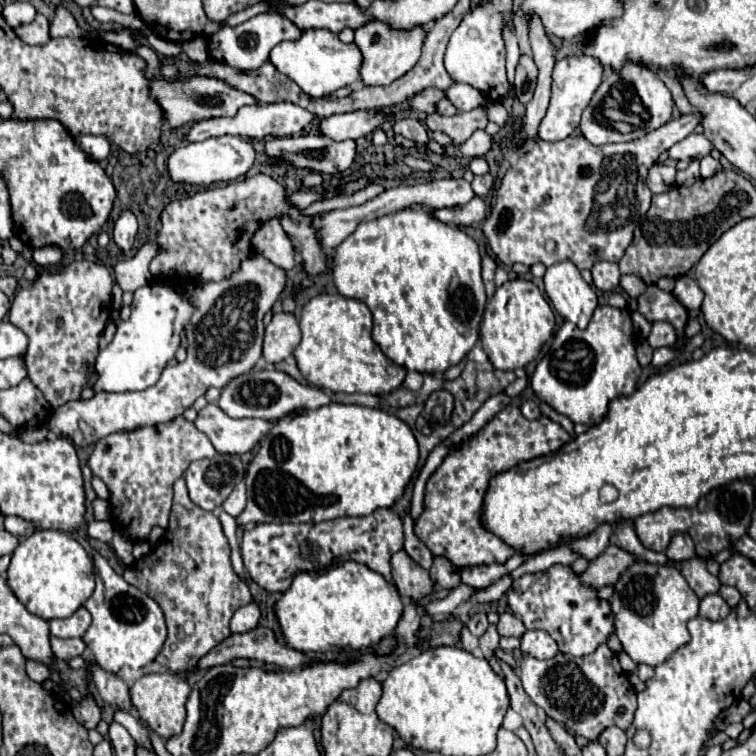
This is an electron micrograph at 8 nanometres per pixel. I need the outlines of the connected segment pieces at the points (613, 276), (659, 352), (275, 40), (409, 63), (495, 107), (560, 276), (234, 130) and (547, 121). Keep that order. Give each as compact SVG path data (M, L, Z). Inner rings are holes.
M596 262L592 266L592 278L594 278L594 286L598 290L614 292L620 284L618 264L614 264L614 262Z
M656 348L656 350L654 350L654 358L652 358L652 366L654 366L654 368L662 368L662 366L666 366L674 356L676 356L674 348Z
M266 12L266 14L258 14L250 20L234 26L234 28L230 28L230 26L220 28L216 34L212 34L208 38L208 54L212 60L224 62L238 70L258 70L268 60L268 54L276 44L280 44L284 40L296 40L296 38L300 38L300 34L302 32L284 16L280 16L276 12Z
M370 22L364 28L356 30L356 46L362 52L362 66L360 66L360 80L364 86L388 86L400 76L404 76L408 70L414 68L414 64L420 60L420 48L426 38L426 32L422 26L416 26L410 32L404 30L390 30L382 22Z
M486 100L482 106L484 106L484 108L486 108L486 112L488 112L488 120L496 122L498 126L504 126L504 124L508 122L508 112L504 110L504 106L502 106L500 102Z
M564 260L550 266L544 274L544 288L556 312L580 330L586 330L598 308L598 296L592 286L584 282L576 264Z
M278 102L278 104L266 104L266 106L244 106L238 110L234 118L210 118L196 122L190 132L184 136L188 142L202 142L212 136L224 136L224 134L236 134L236 136L248 136L248 138L266 138L266 136L292 136L304 130L316 116L312 116L308 110L292 104L292 102Z
M568 56L560 62L556 62L552 72L552 98L550 106L546 110L546 116L540 122L540 130L536 132L536 140L546 142L558 142L568 138L580 124L580 114L592 100L596 88L602 80L602 64L596 58L590 56Z

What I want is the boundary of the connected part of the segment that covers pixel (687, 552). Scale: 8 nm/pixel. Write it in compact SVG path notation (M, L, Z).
M676 534L670 542L670 546L666 548L666 556L668 556L670 562L684 562L684 560L696 558L692 538L686 536L686 534Z

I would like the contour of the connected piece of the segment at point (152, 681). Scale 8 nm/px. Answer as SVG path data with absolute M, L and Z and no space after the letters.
M160 672L160 674L146 674L134 682L130 688L132 704L136 706L142 720L150 724L150 728L160 734L164 740L168 740L174 734L180 734L186 718L186 700L190 694L190 686L182 676L176 676L172 672Z

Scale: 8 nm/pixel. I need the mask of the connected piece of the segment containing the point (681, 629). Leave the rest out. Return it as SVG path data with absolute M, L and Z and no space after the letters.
M636 560L614 584L610 604L614 612L614 632L622 650L636 664L658 666L690 640L686 622L698 614L700 598L672 564L648 564Z

